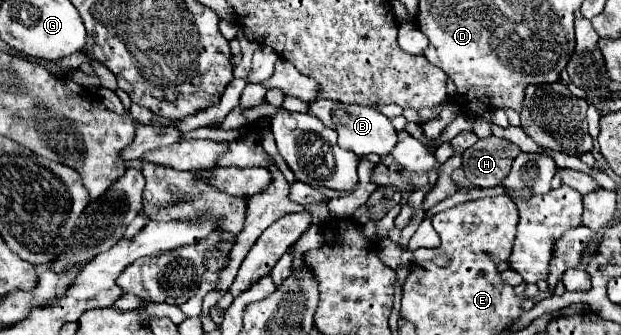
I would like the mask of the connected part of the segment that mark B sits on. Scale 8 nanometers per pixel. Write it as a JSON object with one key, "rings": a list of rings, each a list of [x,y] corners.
{"rings":[[[318,99],[309,105],[308,113],[322,121],[327,127],[334,129],[338,133],[338,143],[360,157],[368,153],[388,155],[398,141],[398,131],[394,129],[392,121],[384,113],[378,111],[378,105],[356,105],[356,103]]]}

